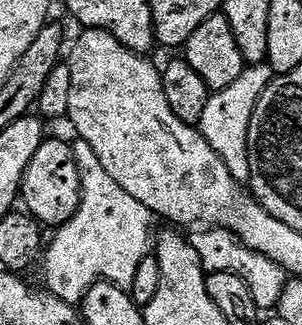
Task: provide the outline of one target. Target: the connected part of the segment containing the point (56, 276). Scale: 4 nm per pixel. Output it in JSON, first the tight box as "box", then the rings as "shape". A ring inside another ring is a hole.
{"box":[43,139,154,305],"shape":[[[77,139],[73,152],[79,165],[79,181],[81,182],[79,209],[75,213],[75,217],[71,217],[71,221],[56,228],[54,235],[57,236],[50,243],[48,240],[43,263],[45,259],[44,286],[47,290],[55,297],[59,297],[59,301],[77,305],[94,283],[104,281],[114,283],[117,287],[129,288],[131,281],[135,281],[135,273],[138,271],[139,265],[151,254],[149,230],[152,229],[154,220],[151,218],[151,212],[143,204],[135,201],[135,197],[131,197],[131,193],[127,193],[127,189],[122,189],[107,174],[107,169],[103,169],[103,164],[100,163],[99,157],[93,155],[91,145],[87,145],[87,141]]]}

